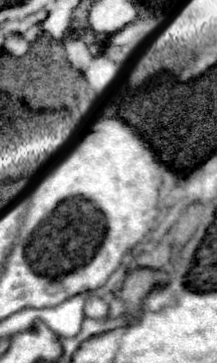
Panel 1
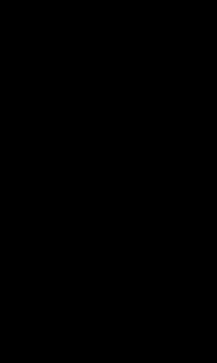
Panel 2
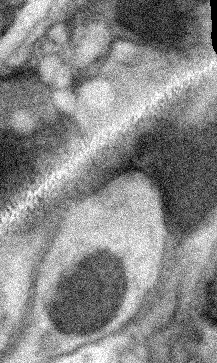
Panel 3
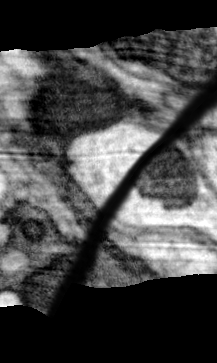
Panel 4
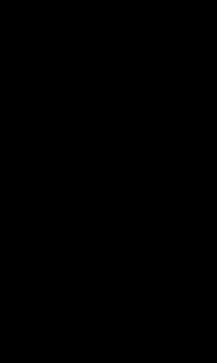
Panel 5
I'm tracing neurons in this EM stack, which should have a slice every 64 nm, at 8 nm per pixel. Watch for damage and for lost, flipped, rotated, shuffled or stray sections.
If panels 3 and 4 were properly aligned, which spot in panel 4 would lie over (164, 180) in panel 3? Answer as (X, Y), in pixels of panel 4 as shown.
(74, 131)

